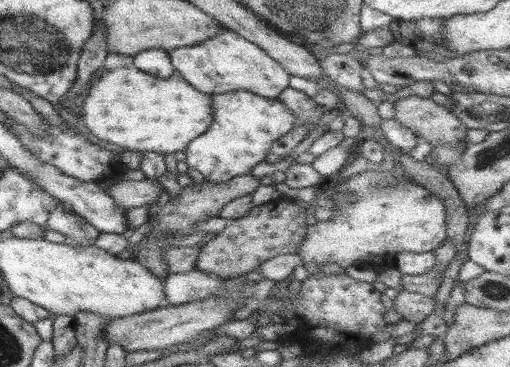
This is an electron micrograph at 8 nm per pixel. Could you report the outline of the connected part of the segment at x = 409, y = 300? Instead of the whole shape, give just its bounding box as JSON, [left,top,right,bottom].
[393,291,434,323]

